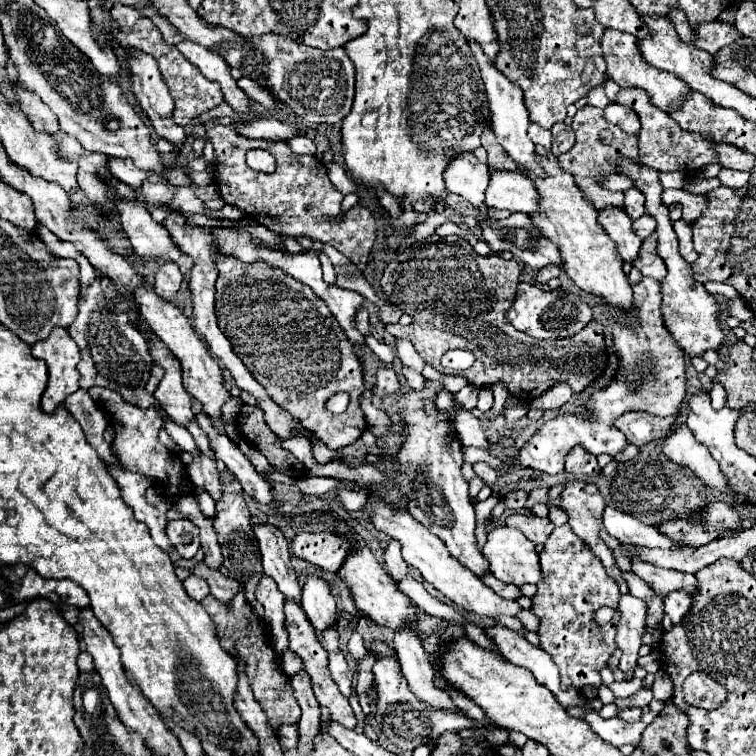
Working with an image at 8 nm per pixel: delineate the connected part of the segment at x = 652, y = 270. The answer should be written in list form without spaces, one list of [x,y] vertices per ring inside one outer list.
[[[654,235],[653,247],[651,247],[651,241],[649,241],[649,237],[647,237],[647,239],[643,241],[641,253],[639,253],[639,257],[633,261],[633,265],[643,273],[643,276],[653,277],[653,279],[661,281],[661,279],[666,276],[667,270],[664,261],[656,252],[656,246],[656,236]]]

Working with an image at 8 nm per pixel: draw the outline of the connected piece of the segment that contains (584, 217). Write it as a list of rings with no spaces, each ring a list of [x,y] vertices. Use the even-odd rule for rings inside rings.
[[[539,157],[539,161],[543,169],[547,169],[547,177],[531,177],[537,185],[537,191],[541,191],[541,213],[537,213],[537,217],[531,217],[533,223],[539,225],[545,237],[559,245],[563,253],[563,269],[577,287],[587,293],[601,295],[607,305],[631,309],[633,291],[629,289],[627,275],[621,271],[621,259],[613,253],[613,241],[609,241],[609,235],[597,223],[597,211],[593,205],[589,205],[589,201],[585,201],[585,197],[581,197],[581,191],[577,189],[573,177],[557,169],[555,157]]]

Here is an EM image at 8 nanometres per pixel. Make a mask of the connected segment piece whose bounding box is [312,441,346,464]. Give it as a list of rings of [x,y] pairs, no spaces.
[[[317,441],[312,447],[312,453],[318,463],[325,464],[333,459],[345,459],[340,451],[328,449],[321,441]]]

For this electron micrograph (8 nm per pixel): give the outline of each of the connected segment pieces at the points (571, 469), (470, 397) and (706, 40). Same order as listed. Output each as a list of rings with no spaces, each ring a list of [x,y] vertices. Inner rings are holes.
[[[573,449],[569,453],[567,463],[565,463],[565,471],[575,477],[597,477],[601,473],[597,459],[589,457],[589,453],[585,453],[583,449]]]
[[[471,385],[463,387],[459,393],[455,393],[455,401],[459,405],[477,405],[477,389],[473,389]]]
[[[713,21],[713,23],[705,23],[701,25],[701,29],[697,29],[695,39],[697,39],[697,47],[707,51],[707,53],[715,53],[719,49],[723,49],[729,43],[739,41],[743,35],[737,31],[735,25],[731,23],[721,23],[721,21]]]

